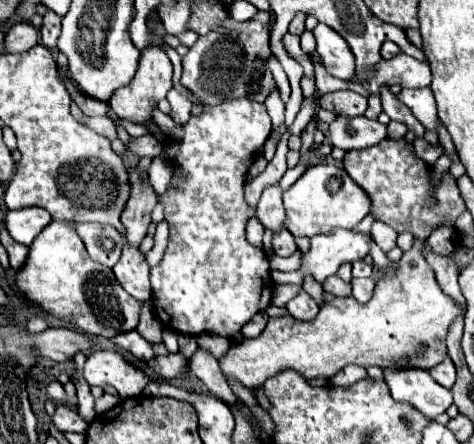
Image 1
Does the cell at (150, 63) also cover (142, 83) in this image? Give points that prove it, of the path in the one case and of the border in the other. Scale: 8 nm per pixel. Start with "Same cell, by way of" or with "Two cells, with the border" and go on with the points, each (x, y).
Same cell, by way of (145, 73)

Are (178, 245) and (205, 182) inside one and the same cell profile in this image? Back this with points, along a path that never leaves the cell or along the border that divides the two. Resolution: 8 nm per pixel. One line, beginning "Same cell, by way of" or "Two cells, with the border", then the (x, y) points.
Same cell, by way of (178, 227)

